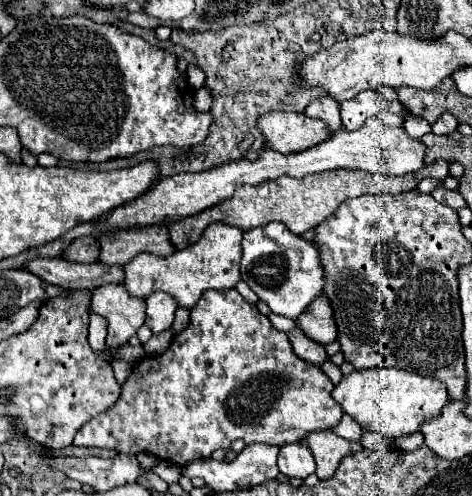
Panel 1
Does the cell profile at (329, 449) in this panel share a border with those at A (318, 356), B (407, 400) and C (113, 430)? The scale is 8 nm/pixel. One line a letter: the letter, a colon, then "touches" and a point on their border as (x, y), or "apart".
A: apart
B: apart
C: touches (317, 430)

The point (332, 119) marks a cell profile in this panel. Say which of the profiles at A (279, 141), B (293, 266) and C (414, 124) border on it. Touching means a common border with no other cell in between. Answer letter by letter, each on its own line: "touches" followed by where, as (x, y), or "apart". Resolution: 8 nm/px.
A: touches (320, 121)
B: apart
C: apart

